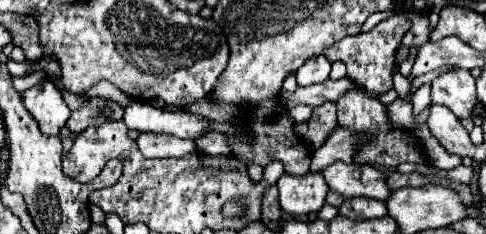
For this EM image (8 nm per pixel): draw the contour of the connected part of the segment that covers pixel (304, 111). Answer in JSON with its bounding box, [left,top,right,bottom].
[289,106,313,124]

